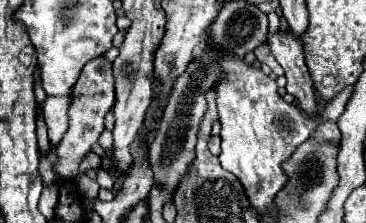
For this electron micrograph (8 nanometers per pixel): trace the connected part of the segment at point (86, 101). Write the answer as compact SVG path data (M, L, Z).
M97 57L93 61L89 61L77 83L73 85L71 91L71 107L69 107L69 129L63 135L59 147L57 147L57 155L59 155L59 163L55 165L59 177L63 179L73 179L79 177L79 161L91 151L91 147L97 143L99 133L103 131L103 117L105 113L113 107L115 101L115 93L113 93L113 73L111 73L111 63L105 61L103 57Z

